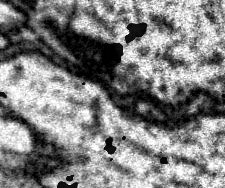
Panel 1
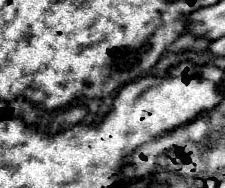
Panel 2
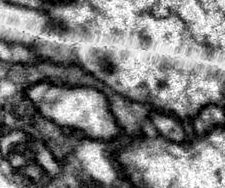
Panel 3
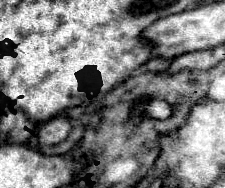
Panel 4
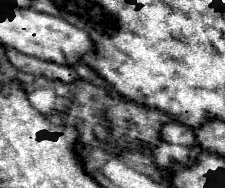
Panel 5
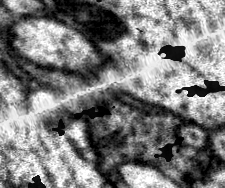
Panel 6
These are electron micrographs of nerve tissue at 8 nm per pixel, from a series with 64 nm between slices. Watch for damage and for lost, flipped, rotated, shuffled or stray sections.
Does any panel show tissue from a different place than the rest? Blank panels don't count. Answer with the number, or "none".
none

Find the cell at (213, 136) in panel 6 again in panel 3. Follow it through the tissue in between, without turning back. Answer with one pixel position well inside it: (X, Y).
(210, 117)

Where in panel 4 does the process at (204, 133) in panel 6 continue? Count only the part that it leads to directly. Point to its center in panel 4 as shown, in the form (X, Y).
(52, 133)

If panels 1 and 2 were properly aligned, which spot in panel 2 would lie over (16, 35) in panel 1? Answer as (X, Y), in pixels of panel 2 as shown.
(208, 35)

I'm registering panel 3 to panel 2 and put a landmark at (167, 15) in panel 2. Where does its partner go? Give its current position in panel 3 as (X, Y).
(53, 14)

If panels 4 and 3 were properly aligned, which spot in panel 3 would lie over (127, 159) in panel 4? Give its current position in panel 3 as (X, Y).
(101, 160)

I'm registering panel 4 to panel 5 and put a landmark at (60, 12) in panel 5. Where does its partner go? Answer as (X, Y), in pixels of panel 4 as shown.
(164, 12)

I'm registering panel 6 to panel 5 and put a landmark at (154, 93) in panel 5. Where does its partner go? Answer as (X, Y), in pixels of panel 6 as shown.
(159, 91)

